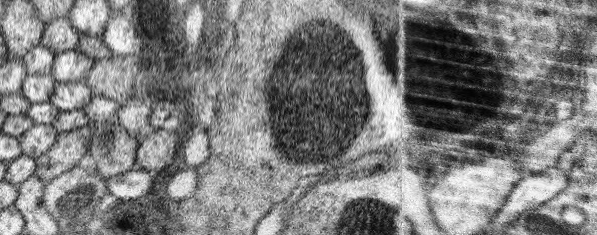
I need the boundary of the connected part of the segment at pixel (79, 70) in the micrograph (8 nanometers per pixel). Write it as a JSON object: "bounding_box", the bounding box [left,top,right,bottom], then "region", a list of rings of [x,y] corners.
{"bounding_box":[52,49,94,82],"region":[[[76,49],[54,55],[52,76],[58,82],[85,80],[94,60]]]}

